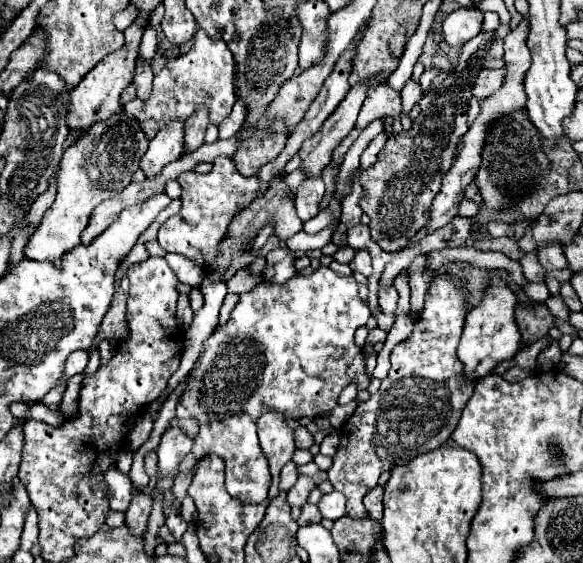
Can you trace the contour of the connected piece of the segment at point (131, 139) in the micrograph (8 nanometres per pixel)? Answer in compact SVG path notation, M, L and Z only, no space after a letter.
M125 111L93 125L81 137L81 141L63 153L57 177L57 199L45 211L37 231L29 237L23 255L35 261L55 261L55 265L59 265L59 257L67 249L79 245L81 231L87 227L93 209L105 199L119 195L131 183L131 177L139 169L139 161L147 147L149 141L141 123L133 117L127 117Z

